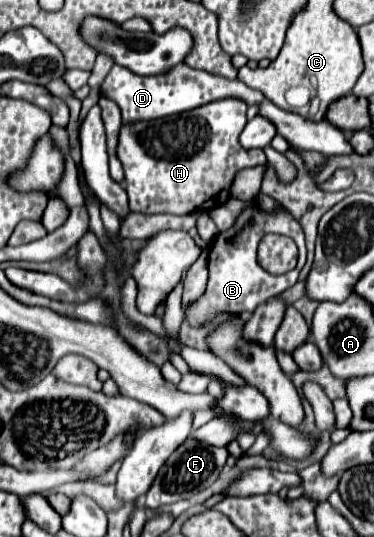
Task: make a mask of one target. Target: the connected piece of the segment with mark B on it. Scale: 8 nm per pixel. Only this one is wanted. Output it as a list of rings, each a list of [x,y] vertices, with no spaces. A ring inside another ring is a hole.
[[[255,202],[243,212],[241,218],[237,218],[235,226],[227,232],[221,232],[213,244],[211,244],[211,252],[209,252],[209,284],[205,294],[193,302],[185,314],[185,320],[189,320],[191,324],[201,324],[205,320],[209,320],[213,314],[225,312],[225,314],[243,314],[243,312],[253,312],[259,304],[267,302],[269,298],[279,296],[281,292],[285,292],[289,286],[293,286],[299,278],[299,272],[305,264],[305,238],[303,238],[303,230],[299,226],[299,222],[287,212],[287,210],[279,210],[273,214],[263,212]],[[269,232],[275,234],[283,234],[293,238],[293,242],[299,248],[299,260],[297,266],[281,276],[271,276],[265,270],[261,270],[261,266],[257,264],[257,246],[261,242],[261,238]]]

